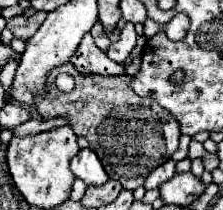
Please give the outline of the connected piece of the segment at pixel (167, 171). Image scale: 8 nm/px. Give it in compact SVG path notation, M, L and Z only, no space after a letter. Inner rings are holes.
M169 159L167 163L163 163L163 165L159 165L155 171L151 171L151 175L145 179L143 187L145 187L145 189L159 187L161 183L169 181L169 179L171 179L175 173L177 173L177 171L175 171L175 161L173 161L173 159Z

